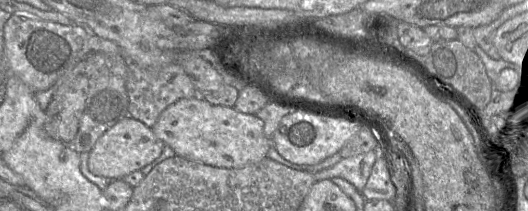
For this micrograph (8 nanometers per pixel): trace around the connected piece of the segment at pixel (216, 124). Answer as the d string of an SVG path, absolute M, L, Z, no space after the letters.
M199 95L170 105L151 129L177 156L217 168L239 169L255 164L267 157L272 147L264 135L264 122L256 115L212 105Z

